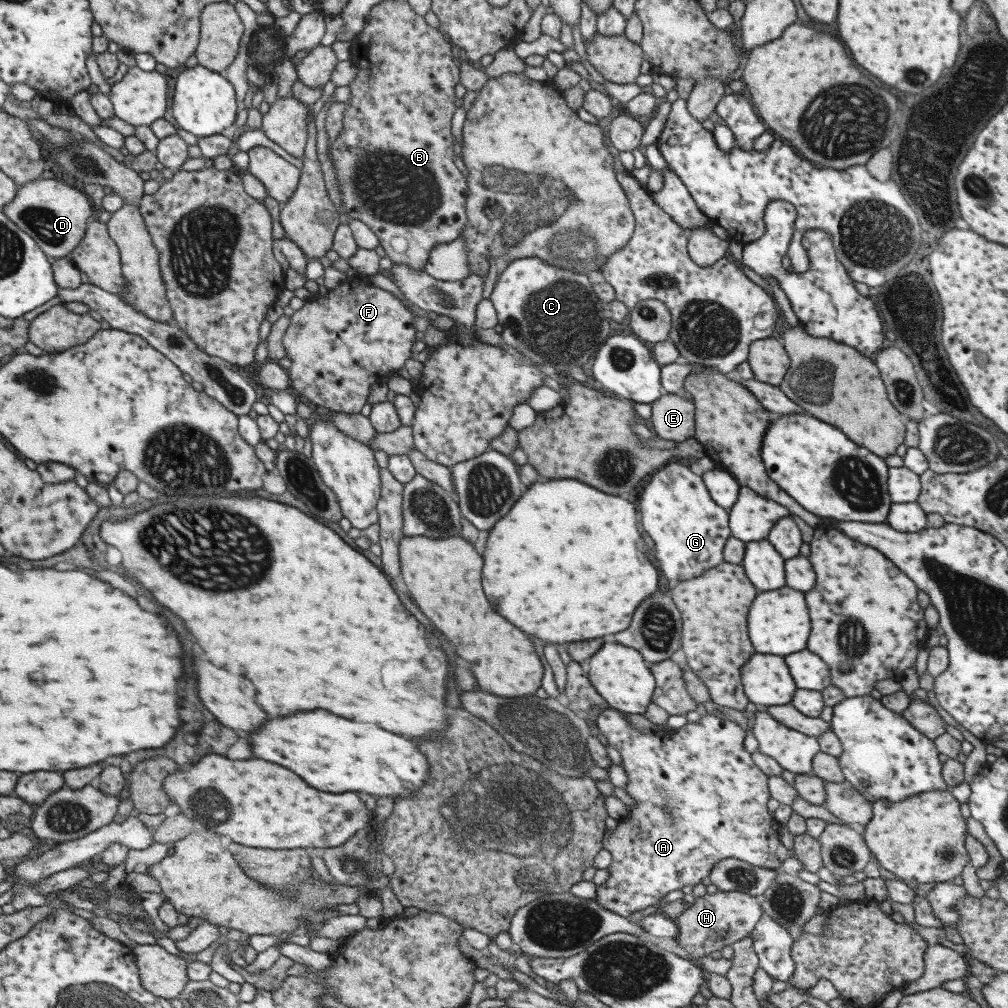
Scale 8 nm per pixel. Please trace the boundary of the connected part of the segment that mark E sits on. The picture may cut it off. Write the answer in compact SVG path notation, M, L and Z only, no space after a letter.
M663 393L650 404L649 428L663 440L683 442L694 436L694 404L680 394Z

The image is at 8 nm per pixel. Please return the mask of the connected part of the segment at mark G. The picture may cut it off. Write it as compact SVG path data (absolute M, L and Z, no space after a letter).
M667 462L663 469L653 473L639 496L639 512L641 512L641 528L655 542L655 560L665 578L687 581L724 562L721 552L730 536L728 511L711 500L702 478L691 473L688 466L684 466L682 462Z

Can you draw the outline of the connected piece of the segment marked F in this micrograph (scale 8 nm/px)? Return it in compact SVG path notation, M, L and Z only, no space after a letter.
M355 274L352 276L345 276L334 289L327 290L325 295L318 297L318 295L308 298L301 308L294 310L293 315L289 318L289 326L285 329L282 338L282 345L285 349L285 356L289 358L291 365L286 369L288 377L290 378L289 386L298 392L300 398L308 404L315 406L323 406L332 412L343 412L347 414L359 413L363 404L366 403L366 396L369 388L373 388L373 384L386 384L389 377L394 376L396 372L403 369L405 360L411 358L411 346L416 341L415 328L413 327L413 316L405 304L399 298L395 297L388 291L373 287L370 284L367 276L362 274Z

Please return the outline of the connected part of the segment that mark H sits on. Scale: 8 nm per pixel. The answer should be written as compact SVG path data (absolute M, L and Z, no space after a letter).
M719 890L713 894L705 893L703 897L690 899L686 902L685 910L674 919L678 935L673 940L692 958L705 956L723 946L729 946L735 941L750 936L763 913L758 901L758 898L744 892Z

